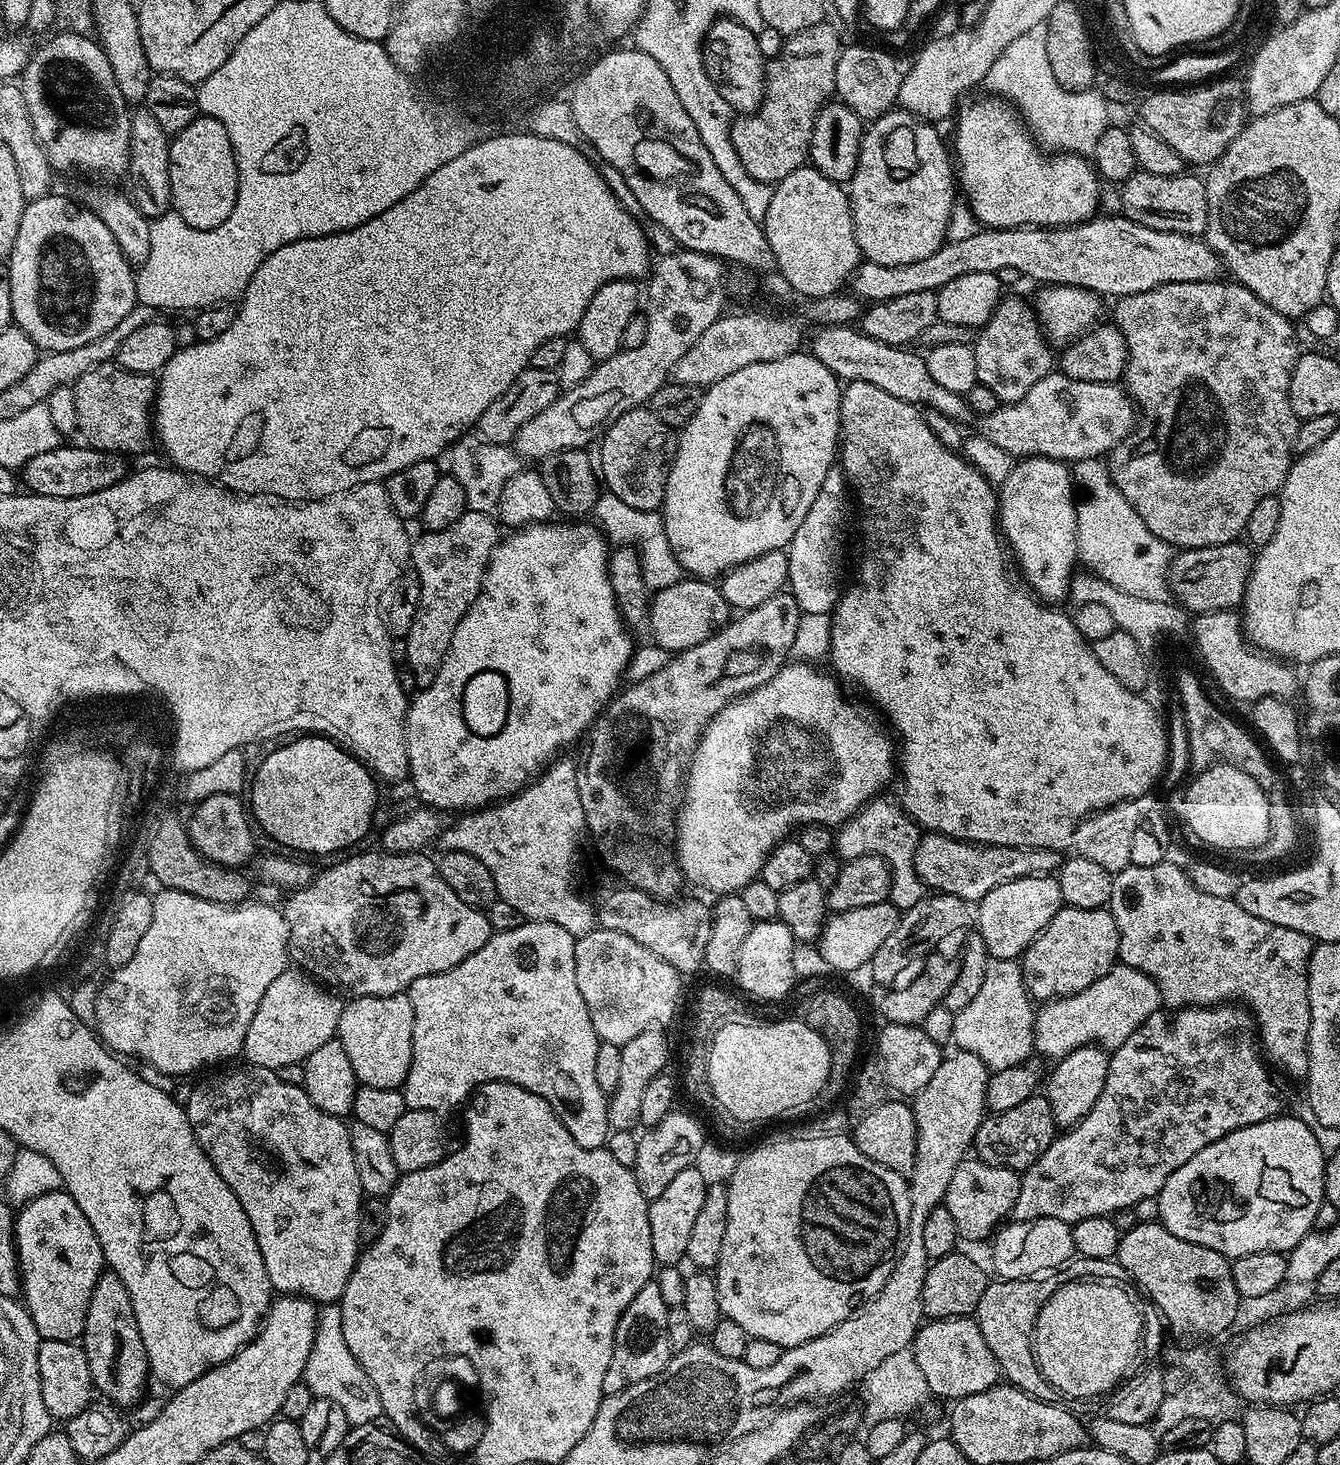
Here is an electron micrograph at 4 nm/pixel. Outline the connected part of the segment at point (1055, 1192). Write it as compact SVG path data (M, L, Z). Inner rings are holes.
M1236 1002L1217 1004L1211 1008L1182 1008L1169 1014L1161 1010L1150 1018L1122 1046L1118 1046L1108 1057L1108 1073L1106 1074L1106 1086L1102 1094L1098 1094L1098 1102L1078 1123L1071 1125L1067 1130L1061 1131L1050 1146L1029 1168L1024 1169L1018 1190L1018 1202L1014 1202L1011 1219L1018 1222L1030 1222L1031 1219L1056 1218L1068 1225L1082 1222L1082 1218L1094 1218L1095 1216L1111 1216L1112 1213L1123 1208L1133 1209L1144 1198L1159 1197L1162 1186L1178 1166L1190 1162L1198 1150L1210 1146L1210 1142L1218 1142L1226 1134L1230 1134L1239 1128L1245 1128L1251 1124L1257 1124L1263 1120L1269 1120L1272 1116L1281 1115L1284 1104L1284 1096L1280 1093L1280 1084L1268 1073L1269 1065L1262 1055L1262 1049L1254 1035L1254 1017L1247 1007Z

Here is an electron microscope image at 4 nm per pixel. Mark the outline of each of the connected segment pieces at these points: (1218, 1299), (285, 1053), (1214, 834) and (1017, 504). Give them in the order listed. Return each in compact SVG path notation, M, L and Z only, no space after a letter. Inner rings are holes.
M1138 1222L1134 1230L1121 1235L1115 1259L1156 1303L1155 1311L1174 1335L1185 1336L1188 1342L1208 1342L1211 1336L1223 1337L1226 1326L1234 1322L1241 1298L1234 1286L1229 1257L1186 1242L1159 1222Z
M285 969L262 996L244 1039L243 1057L249 1065L277 1069L293 1062L303 1063L314 1050L335 1037L343 999L308 973Z
M1213 762L1200 771L1204 772L1198 773L1194 778L1192 776L1187 781L1188 789L1184 792L1184 820L1187 830L1197 834L1201 845L1209 844L1212 848L1240 848L1239 850L1260 848L1270 834L1268 793L1261 790L1258 782L1250 778L1250 774L1238 770L1233 764Z
M1029 456L1013 463L1012 472L1006 478L1006 482L998 488L998 527L1011 555L1018 561L1019 575L1026 581L1027 587L1045 602L1068 600L1068 587L1072 581L1072 573L1078 564L1076 550L1078 500L1077 497L1072 497L1072 492L1074 493L1074 481L1069 465L1045 456Z

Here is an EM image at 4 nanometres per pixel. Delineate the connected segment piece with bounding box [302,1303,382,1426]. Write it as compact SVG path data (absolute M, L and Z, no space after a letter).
M339 1303L325 1304L319 1309L314 1346L310 1350L302 1380L312 1391L313 1397L338 1402L338 1406L342 1406L343 1412L346 1413L349 1425L375 1424L381 1419L382 1402L378 1398L378 1390L374 1390L374 1382L366 1378L366 1370L358 1366L358 1358L354 1358L350 1346L346 1344Z

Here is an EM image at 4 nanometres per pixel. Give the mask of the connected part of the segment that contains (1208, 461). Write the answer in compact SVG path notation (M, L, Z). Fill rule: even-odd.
M1223 279L1203 280L1202 282L1170 282L1159 284L1154 290L1139 292L1133 296L1122 296L1115 301L1116 317L1114 323L1126 338L1128 364L1124 367L1123 387L1138 409L1138 419L1132 433L1113 448L1107 457L1108 473L1112 481L1126 494L1126 502L1138 510L1142 522L1158 538L1171 544L1173 549L1205 548L1230 544L1241 539L1250 513L1262 498L1277 495L1294 463L1296 435L1301 420L1290 406L1290 374L1294 374L1296 360L1300 357L1302 345L1296 341L1296 328L1289 317L1278 314L1262 298L1258 298L1246 286L1235 282L1223 284Z

